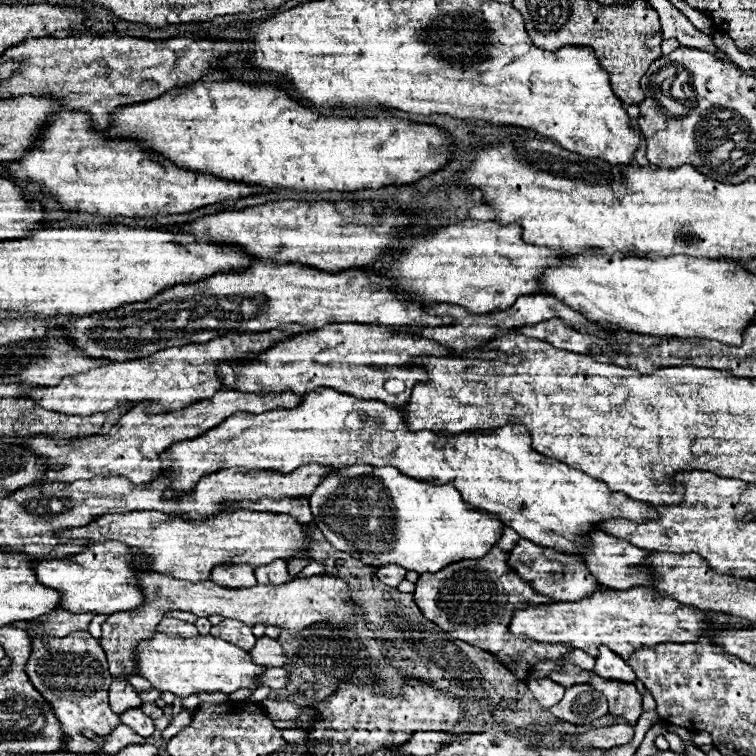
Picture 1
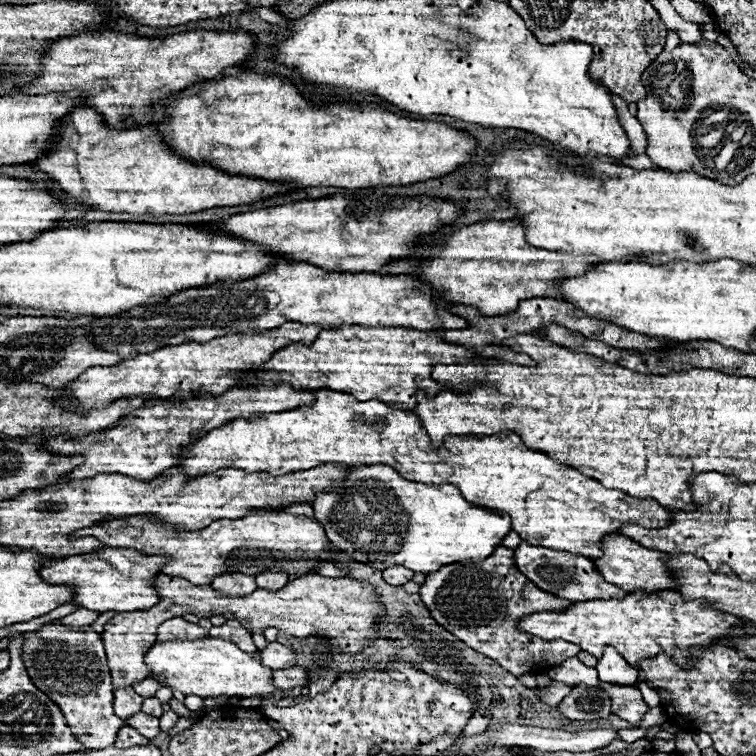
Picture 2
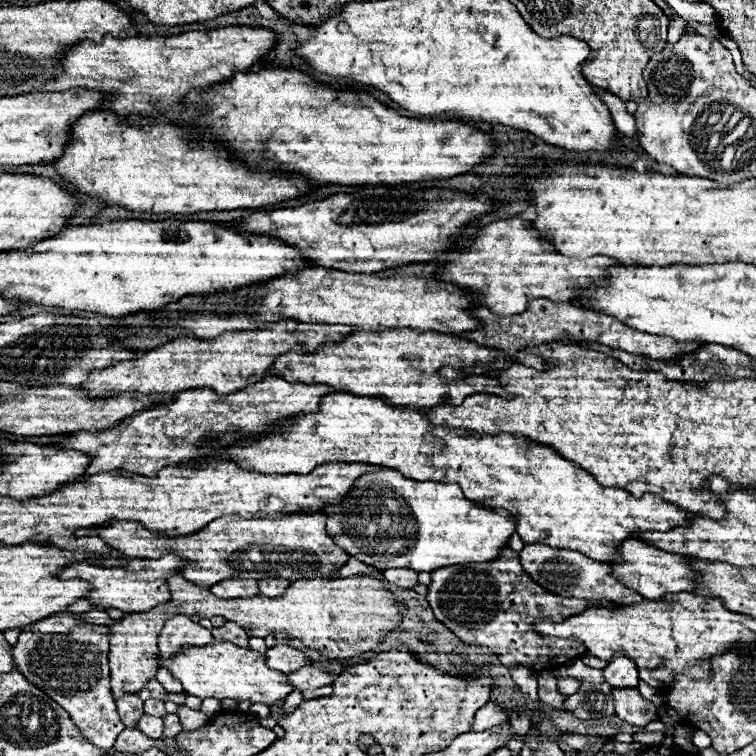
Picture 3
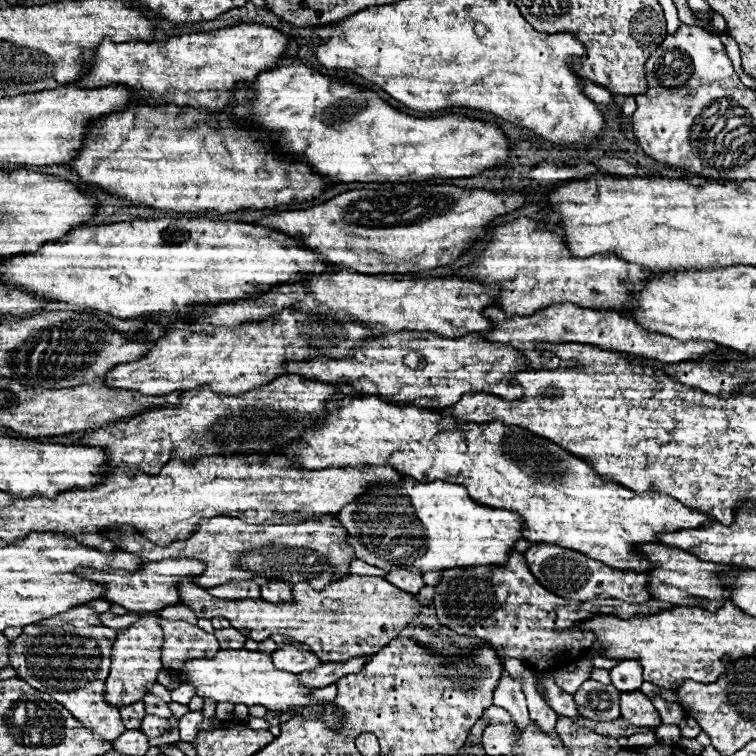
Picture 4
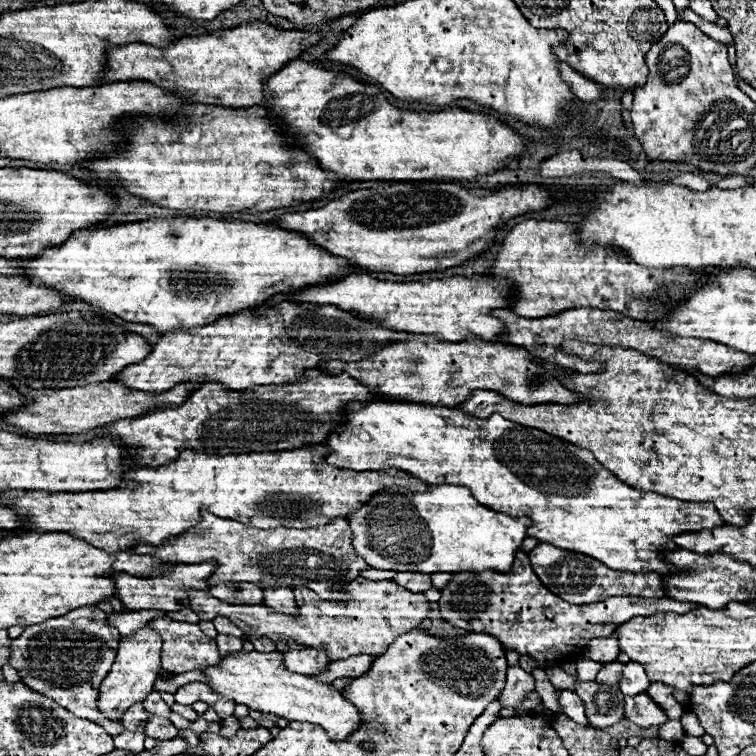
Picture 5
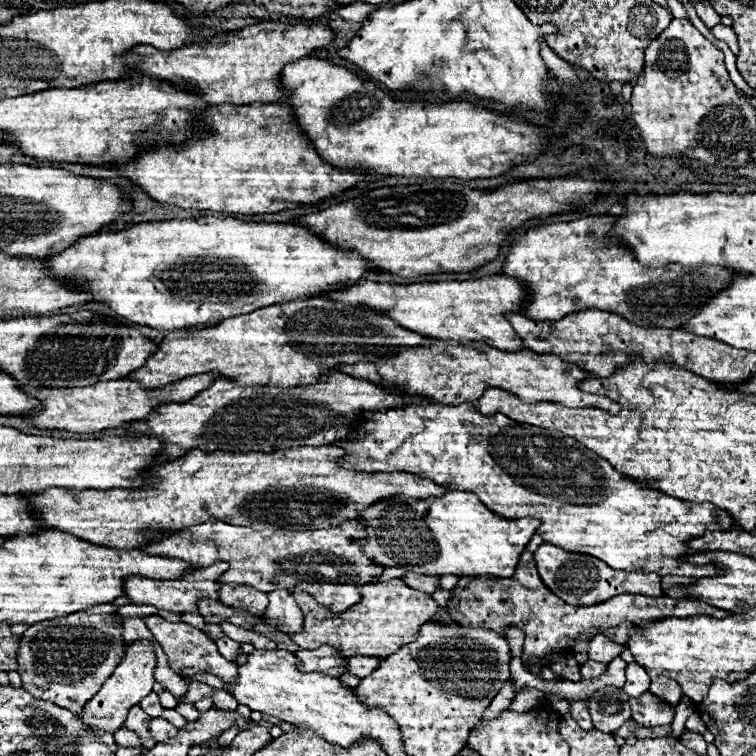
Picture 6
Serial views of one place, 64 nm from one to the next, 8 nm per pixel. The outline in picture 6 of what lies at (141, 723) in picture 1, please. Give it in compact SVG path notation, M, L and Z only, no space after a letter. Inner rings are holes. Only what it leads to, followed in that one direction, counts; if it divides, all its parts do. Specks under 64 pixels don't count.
M154 718L150 722L150 732L152 736L156 738L156 742L162 742L162 740L170 740L176 736L178 728L174 724L170 724L168 720L162 720L162 718Z

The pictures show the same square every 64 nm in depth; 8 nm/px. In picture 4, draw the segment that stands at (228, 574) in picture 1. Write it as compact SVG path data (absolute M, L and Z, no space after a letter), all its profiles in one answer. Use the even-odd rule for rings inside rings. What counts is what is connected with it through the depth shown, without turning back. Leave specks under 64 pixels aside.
M252 580L220 584L214 588L208 588L208 592L222 600L256 600L256 598L260 598L260 586L254 584Z

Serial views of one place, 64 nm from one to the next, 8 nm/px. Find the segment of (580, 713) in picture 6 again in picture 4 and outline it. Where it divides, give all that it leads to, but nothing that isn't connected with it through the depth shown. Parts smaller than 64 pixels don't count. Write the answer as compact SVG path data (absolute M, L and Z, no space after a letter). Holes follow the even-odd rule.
M546 672L544 674L544 688L546 688L546 702L548 702L548 706L552 710L556 710L560 716L568 716L572 720L582 718L582 716L578 716L574 694L568 694L568 692L560 690L554 684L554 674L552 672Z

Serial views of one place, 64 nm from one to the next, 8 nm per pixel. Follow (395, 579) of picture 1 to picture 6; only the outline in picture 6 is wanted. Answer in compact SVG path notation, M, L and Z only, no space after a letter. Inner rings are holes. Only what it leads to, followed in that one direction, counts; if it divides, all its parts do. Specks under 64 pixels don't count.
M406 574L402 578L410 588L416 588L420 592L426 592L426 594L432 594L436 590L440 590L440 578L438 576L424 576L424 574Z

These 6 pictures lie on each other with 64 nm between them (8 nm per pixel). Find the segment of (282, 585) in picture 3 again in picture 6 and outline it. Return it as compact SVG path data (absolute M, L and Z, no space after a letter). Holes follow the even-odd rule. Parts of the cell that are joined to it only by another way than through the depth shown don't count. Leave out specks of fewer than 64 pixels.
M276 590L276 592L270 592L268 598L270 598L270 604L266 610L268 624L276 626L280 632L284 632L288 636L302 632L304 616L302 616L302 610L298 608L298 604L294 602L292 594Z

